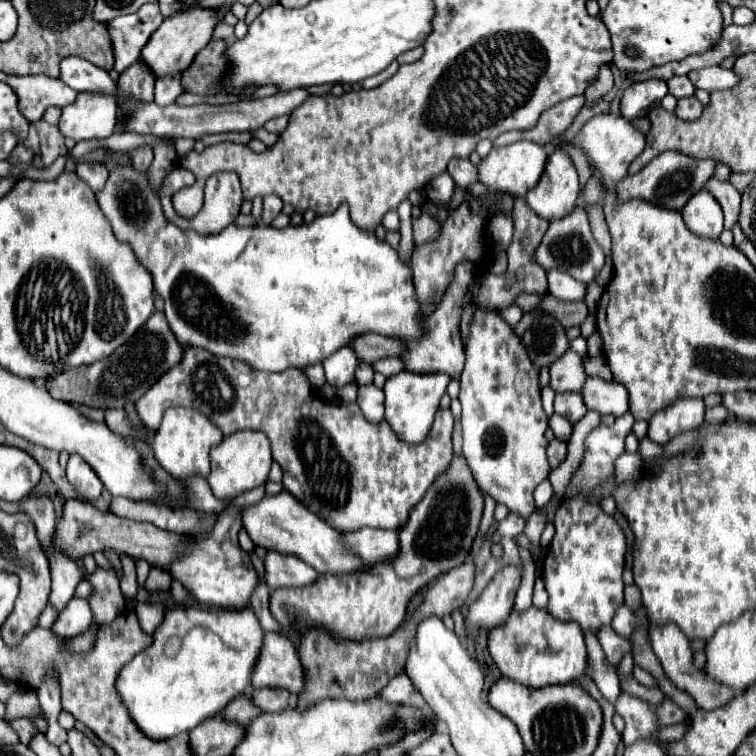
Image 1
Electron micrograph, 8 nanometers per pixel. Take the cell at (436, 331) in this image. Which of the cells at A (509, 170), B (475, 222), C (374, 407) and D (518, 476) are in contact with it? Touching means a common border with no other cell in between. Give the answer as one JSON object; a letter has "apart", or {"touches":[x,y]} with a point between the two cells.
{"A":"apart","B":{"touches":[451,280]},"C":"apart","D":{"touches":[464,359]}}

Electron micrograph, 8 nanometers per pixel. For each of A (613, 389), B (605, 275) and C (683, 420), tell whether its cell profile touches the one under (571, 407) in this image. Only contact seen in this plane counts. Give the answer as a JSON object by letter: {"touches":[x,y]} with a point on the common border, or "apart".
{"A":{"touches":[583,401]},"B":"apart","C":"apart"}

